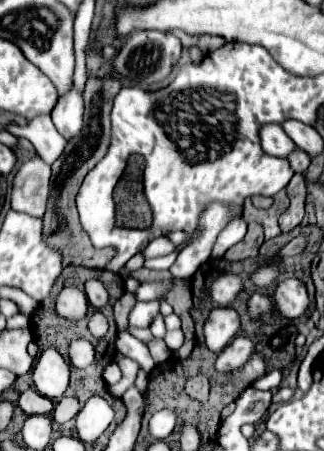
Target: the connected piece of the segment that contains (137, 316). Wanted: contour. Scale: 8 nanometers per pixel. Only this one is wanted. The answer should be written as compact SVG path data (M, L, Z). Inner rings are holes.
M161 298L149 302L137 302L129 313L129 325L133 327L149 327L151 319L160 309Z

